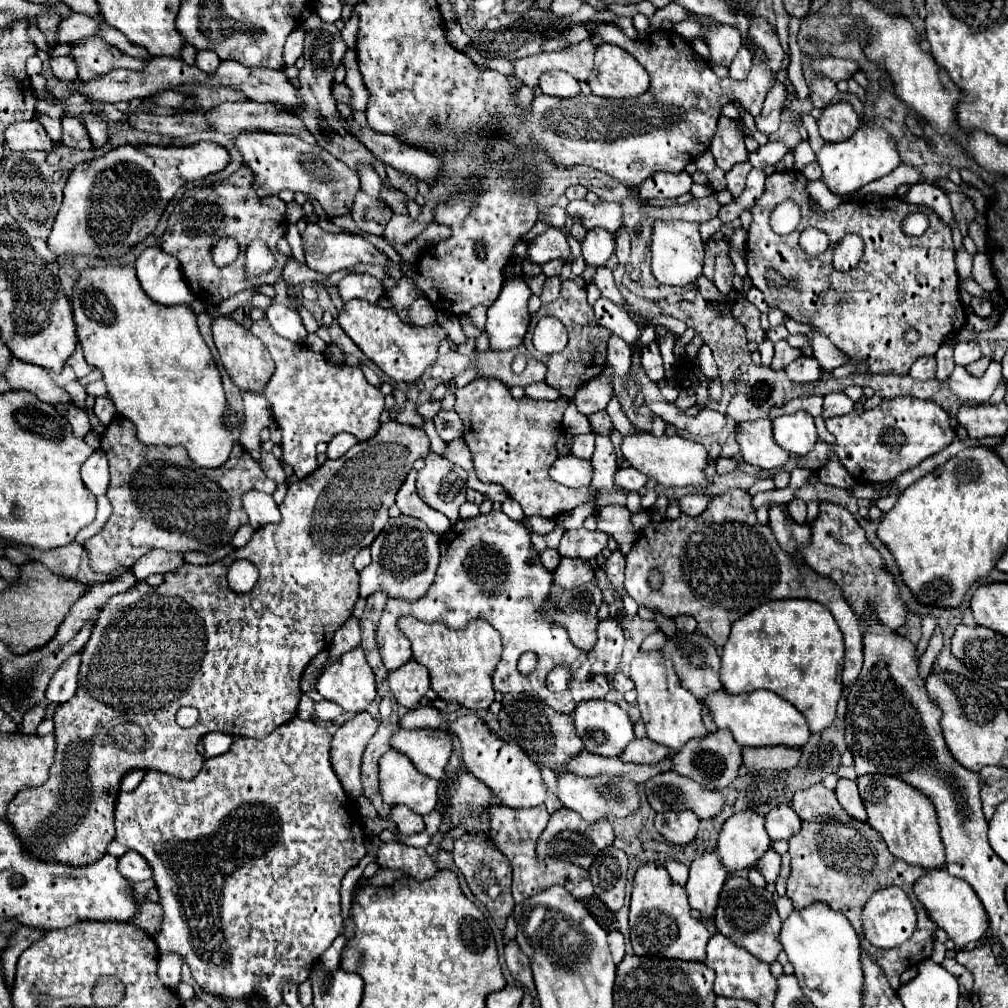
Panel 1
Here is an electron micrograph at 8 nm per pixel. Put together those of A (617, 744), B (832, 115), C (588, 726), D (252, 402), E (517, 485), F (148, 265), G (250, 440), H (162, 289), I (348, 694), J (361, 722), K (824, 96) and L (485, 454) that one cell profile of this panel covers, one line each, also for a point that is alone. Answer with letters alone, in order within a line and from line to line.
A C
B
D G
E L
F H
I
J
K

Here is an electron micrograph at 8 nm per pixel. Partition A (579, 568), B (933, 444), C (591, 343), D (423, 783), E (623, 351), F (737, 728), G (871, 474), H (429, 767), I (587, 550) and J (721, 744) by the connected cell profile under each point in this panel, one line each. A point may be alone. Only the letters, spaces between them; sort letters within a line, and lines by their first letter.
A
B G
C
D
E
F
H
I
J

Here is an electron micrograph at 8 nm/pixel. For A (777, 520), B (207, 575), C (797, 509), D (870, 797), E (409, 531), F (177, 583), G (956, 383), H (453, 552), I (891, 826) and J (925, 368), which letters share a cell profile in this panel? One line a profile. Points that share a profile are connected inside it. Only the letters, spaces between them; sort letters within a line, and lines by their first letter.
A
B F
C
D I
E
G
H
J

